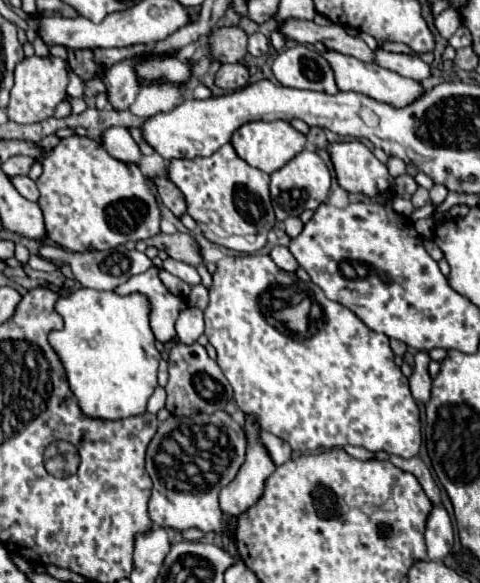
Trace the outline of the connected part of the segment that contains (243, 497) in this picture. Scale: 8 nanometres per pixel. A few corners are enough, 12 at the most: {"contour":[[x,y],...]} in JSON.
{"contour":[[247,416],[245,464],[219,494],[221,510],[243,514],[263,496],[273,460]]}

